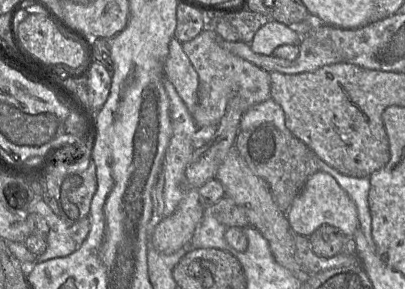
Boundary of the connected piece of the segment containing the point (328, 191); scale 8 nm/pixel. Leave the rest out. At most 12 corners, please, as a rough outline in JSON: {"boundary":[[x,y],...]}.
{"boundary":[[330,174],[307,180],[286,216],[309,237],[359,228],[355,203]]}

